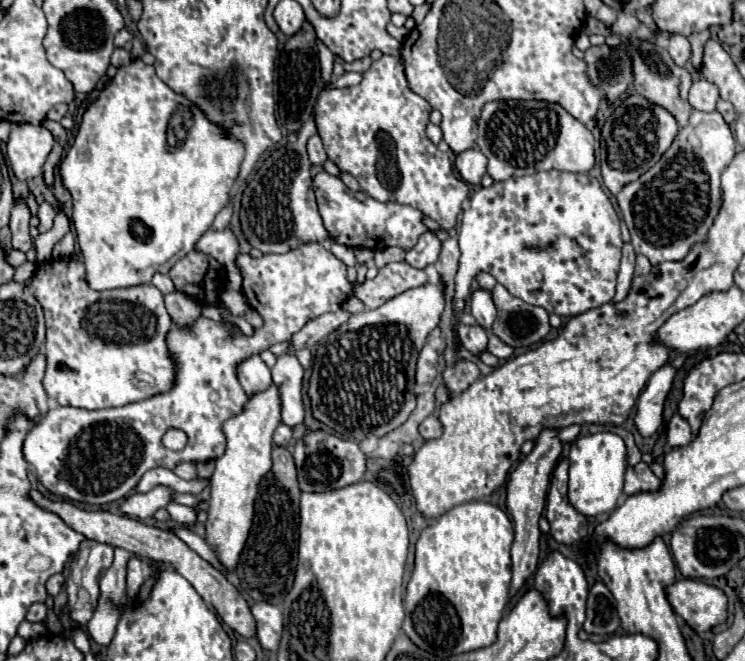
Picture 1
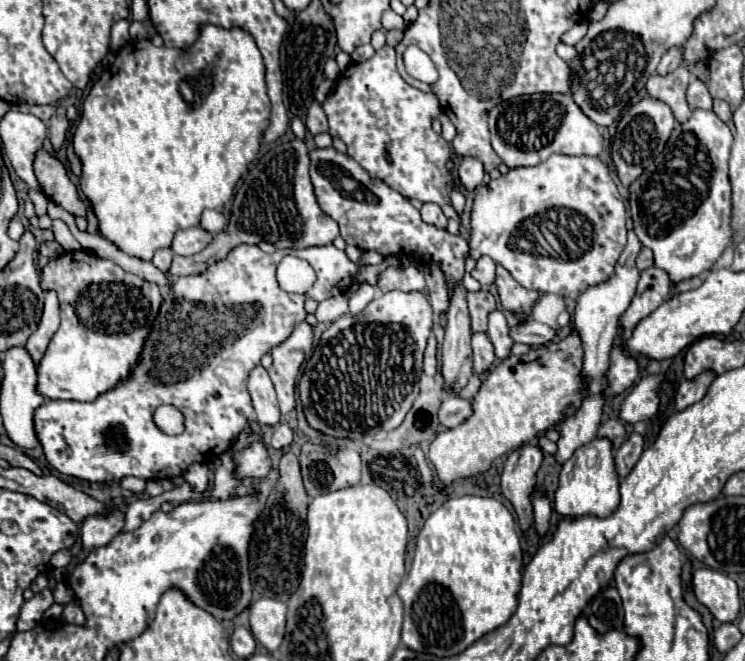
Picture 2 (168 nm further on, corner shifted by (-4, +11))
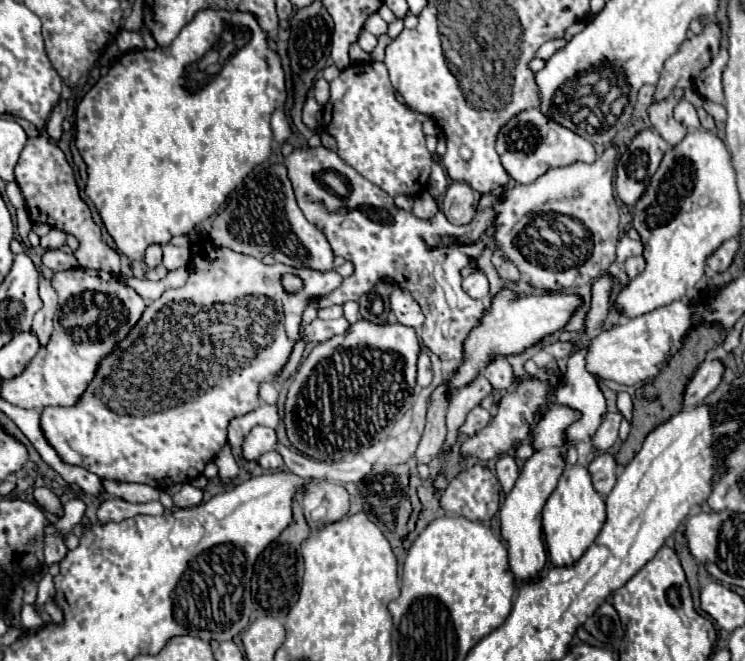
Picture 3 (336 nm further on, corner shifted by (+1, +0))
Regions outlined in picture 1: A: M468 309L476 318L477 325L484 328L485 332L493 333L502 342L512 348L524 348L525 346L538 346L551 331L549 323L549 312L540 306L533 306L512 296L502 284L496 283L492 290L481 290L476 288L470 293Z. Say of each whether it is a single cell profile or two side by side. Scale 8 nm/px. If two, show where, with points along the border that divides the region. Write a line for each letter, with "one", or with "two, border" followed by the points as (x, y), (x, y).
A: two, border (489, 291), (496, 310), (490, 328), (491, 332)

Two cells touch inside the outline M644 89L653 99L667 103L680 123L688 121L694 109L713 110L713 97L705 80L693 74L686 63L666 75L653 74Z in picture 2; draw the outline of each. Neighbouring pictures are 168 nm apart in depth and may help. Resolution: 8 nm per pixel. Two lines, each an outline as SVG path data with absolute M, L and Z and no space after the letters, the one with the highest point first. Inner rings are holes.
M683 63L666 75L653 74L644 84L649 96L667 103L674 112L674 118L680 123L688 121L693 112L686 97L691 74L690 66Z
M693 73L691 74L686 97L691 110L697 108L713 110L713 97L706 86L705 80L701 80Z

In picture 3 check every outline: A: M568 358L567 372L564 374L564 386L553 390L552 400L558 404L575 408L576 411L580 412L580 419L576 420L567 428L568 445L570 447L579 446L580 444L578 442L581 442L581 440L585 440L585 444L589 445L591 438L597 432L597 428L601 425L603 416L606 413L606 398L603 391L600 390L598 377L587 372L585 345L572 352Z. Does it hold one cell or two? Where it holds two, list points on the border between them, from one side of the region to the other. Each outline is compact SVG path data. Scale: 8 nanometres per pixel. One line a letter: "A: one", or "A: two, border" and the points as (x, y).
A: one

